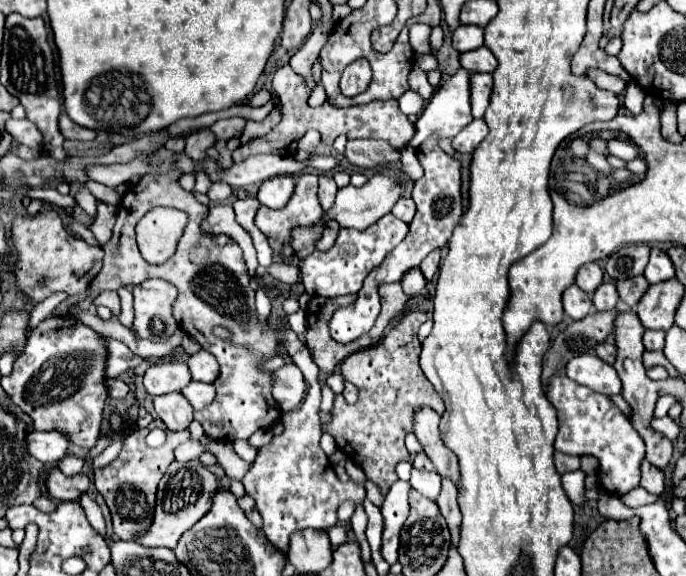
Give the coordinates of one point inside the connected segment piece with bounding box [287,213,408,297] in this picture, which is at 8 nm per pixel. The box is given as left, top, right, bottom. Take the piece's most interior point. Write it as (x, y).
(340, 271)

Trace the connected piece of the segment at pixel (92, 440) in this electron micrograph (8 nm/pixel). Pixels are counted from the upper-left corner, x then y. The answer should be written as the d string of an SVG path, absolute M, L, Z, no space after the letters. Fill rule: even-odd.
M50 317L28 335L12 373L2 377L2 389L14 405L32 417L36 431L60 431L74 445L92 449L100 435L106 405L104 379L104 343L100 343L100 335L76 319Z

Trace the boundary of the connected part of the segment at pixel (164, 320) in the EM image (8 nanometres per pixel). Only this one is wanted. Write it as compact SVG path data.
M148 279L134 287L134 331L140 339L166 339L178 323L172 317L172 303L178 295L176 287L162 279Z

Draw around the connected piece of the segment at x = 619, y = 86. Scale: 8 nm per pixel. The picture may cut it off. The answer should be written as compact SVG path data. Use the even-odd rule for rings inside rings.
M592 67L592 69L586 71L586 75L588 75L598 87L608 89L608 91L612 91L612 93L622 93L622 91L626 89L626 83L624 83L620 77L610 75L610 73L602 71L602 69L594 69L594 67Z

